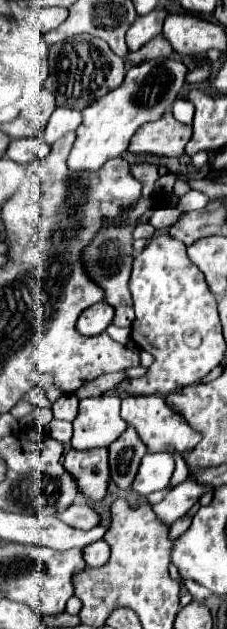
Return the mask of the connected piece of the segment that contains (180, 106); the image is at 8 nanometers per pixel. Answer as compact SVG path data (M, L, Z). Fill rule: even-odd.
M177 99L175 101L175 105L173 105L173 117L179 121L179 123L183 123L183 125L191 125L191 121L193 121L193 107L191 107L191 103L187 103L185 99Z

